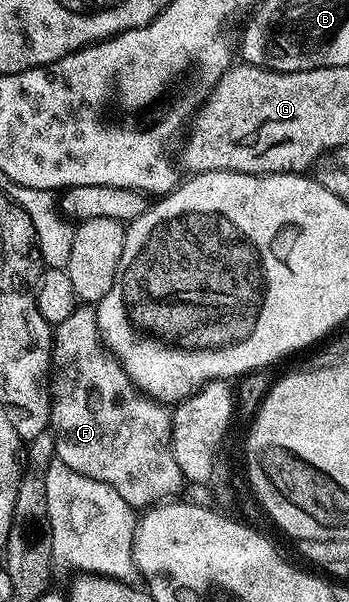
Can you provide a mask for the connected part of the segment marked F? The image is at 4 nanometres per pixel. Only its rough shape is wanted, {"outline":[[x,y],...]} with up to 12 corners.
{"outline":[[97,309],[53,327],[56,462],[134,509],[187,480],[168,406],[103,348]]}

